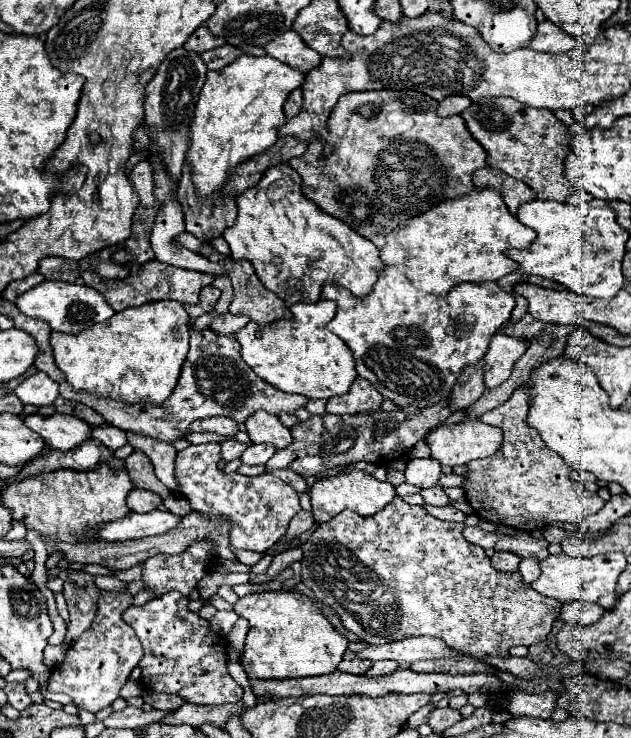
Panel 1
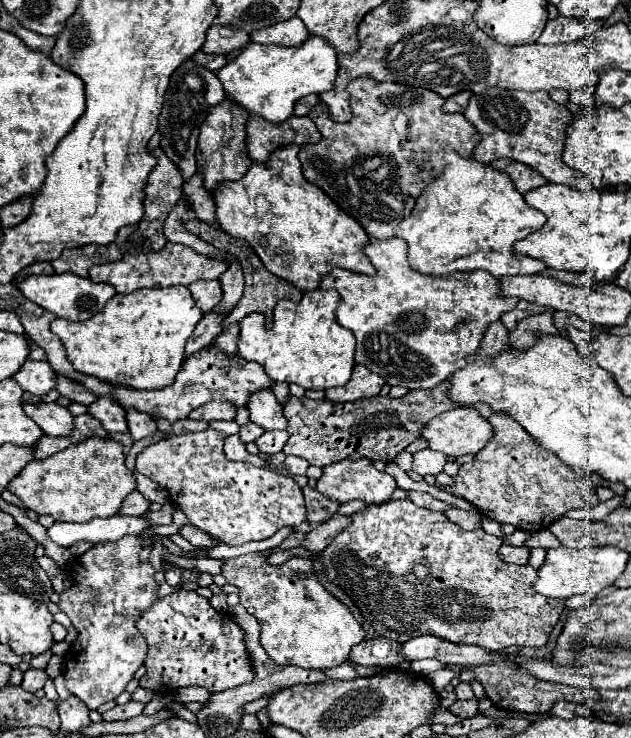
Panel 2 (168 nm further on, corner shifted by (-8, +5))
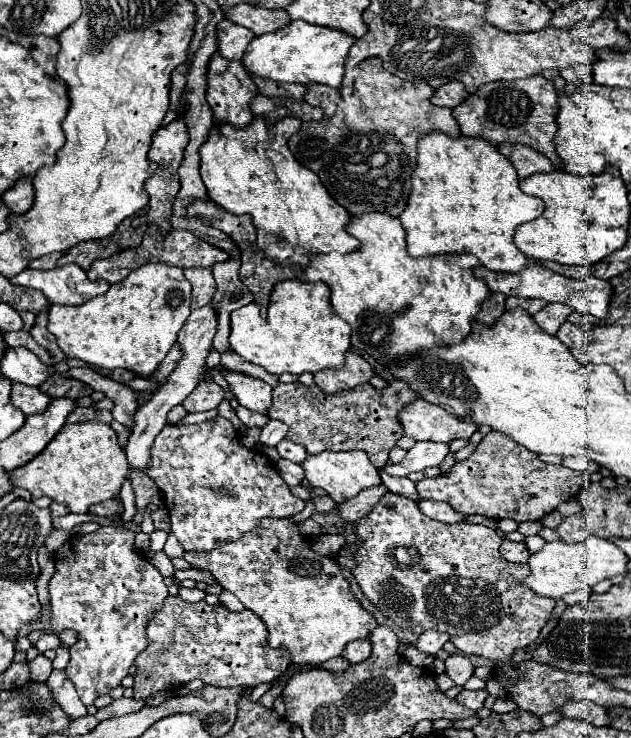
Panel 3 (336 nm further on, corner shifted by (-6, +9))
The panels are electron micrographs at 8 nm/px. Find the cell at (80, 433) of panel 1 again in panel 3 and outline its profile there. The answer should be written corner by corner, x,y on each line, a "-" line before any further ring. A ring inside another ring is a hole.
12,383
12,403
24,411
24,415
38,415
44,413
50,405
50,397
36,387
26,387
22,383

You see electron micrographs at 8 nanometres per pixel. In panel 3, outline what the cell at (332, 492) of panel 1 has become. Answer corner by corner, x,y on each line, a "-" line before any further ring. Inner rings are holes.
322,451
320,455
310,455
302,463
302,467
304,467
304,477
308,479
308,483
312,487
324,489
336,503
344,503
346,499
358,495
360,491
382,483
378,469
370,463
370,459
364,451
340,451
340,453

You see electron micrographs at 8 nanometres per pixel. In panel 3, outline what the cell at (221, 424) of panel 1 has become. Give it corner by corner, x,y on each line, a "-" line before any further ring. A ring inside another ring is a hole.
204,381
202,385
198,385
194,389
194,393
190,393
184,399
184,409
188,413
198,413
198,411
210,411
210,409
218,409
218,405
224,401
224,391
220,385
216,385
214,381

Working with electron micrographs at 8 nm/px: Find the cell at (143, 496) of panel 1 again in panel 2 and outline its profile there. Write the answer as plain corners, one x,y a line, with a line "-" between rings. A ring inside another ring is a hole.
132,491
126,499
124,499
124,503
122,503
122,507
120,507
120,515
142,515
142,513
146,513
148,511
148,507
150,507
150,503
142,497
142,493
140,491

